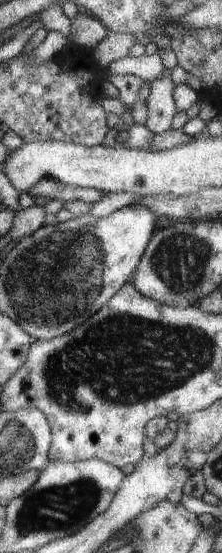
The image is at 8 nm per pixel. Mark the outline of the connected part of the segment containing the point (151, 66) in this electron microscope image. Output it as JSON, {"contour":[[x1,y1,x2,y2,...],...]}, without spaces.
{"contour":[[155,52,153,55,131,58,129,56,117,61,112,61,107,72,117,75,134,75,140,77,144,82,154,82,165,68,160,53]]}

